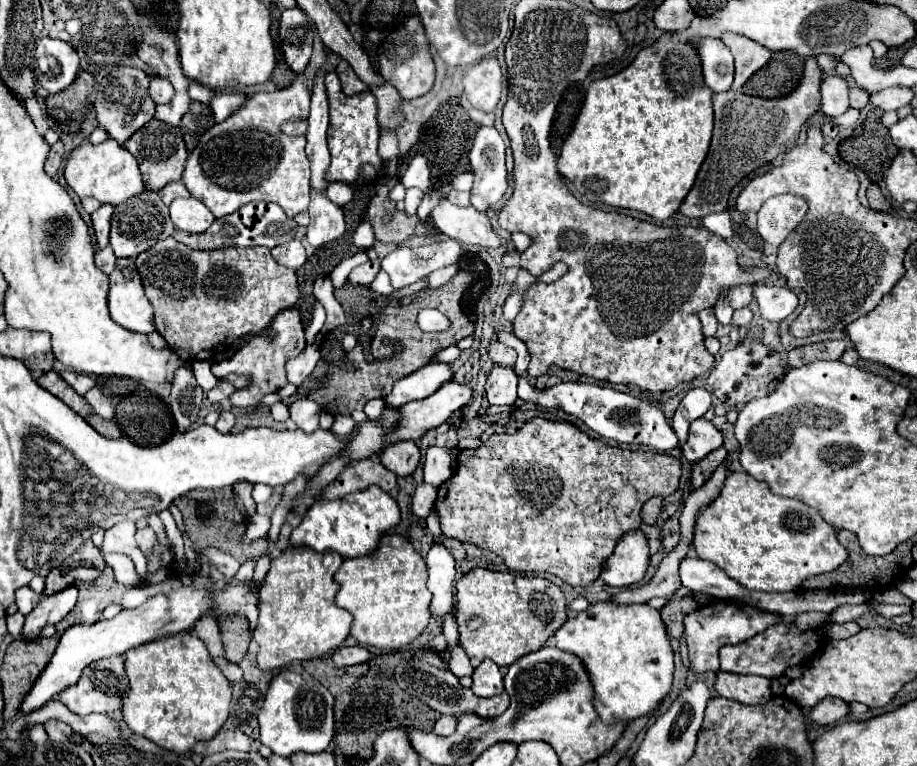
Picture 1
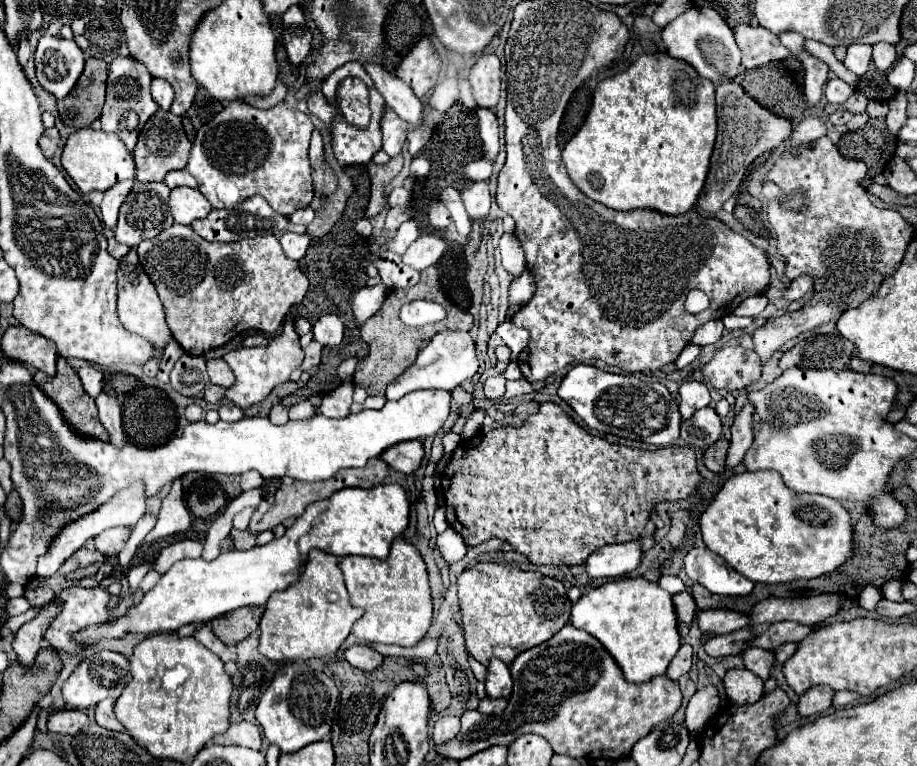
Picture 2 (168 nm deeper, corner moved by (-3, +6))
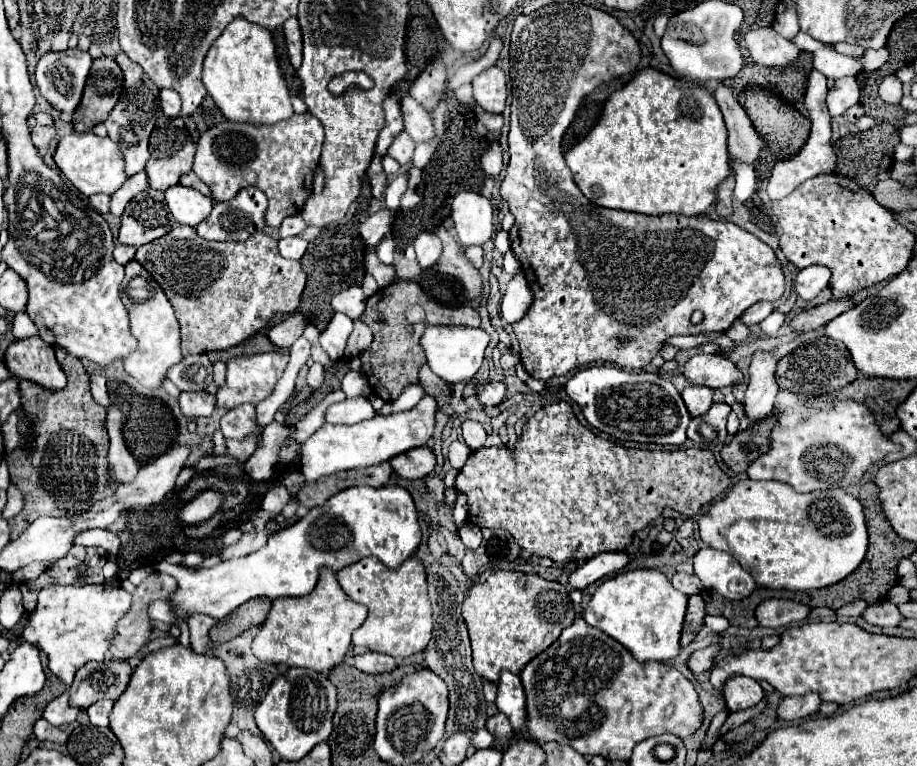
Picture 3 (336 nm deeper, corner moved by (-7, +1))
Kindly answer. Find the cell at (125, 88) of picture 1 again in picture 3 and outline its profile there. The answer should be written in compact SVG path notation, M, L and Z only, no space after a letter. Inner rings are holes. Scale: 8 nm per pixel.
M123 51L115 55L115 61L119 63L123 75L125 75L125 87L123 87L123 97L115 105L115 109L109 113L109 119L105 121L107 133L113 141L119 143L123 159L125 159L125 173L127 177L139 173L145 169L145 163L149 159L149 135L155 127L157 117L161 115L159 107L159 87L143 73L143 69L133 63Z

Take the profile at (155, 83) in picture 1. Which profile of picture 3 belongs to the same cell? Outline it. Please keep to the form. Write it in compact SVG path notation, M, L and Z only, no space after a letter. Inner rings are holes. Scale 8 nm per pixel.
M161 89L159 99L161 99L161 109L163 109L163 113L167 117L179 117L181 115L181 101L179 101L179 97L177 97L175 91Z

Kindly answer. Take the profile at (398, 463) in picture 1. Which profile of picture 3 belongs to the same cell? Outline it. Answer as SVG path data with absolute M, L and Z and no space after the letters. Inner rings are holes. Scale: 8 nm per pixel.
M417 447L393 457L389 463L403 479L423 479L433 471L435 455L429 447Z

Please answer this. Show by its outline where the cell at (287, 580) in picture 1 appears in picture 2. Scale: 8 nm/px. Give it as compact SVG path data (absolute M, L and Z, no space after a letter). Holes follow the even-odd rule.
M311 550L299 580L287 586L287 590L273 592L259 622L259 652L263 656L273 662L309 660L339 650L355 620L363 616L363 610L349 604L349 594L337 560L337 556L323 550Z

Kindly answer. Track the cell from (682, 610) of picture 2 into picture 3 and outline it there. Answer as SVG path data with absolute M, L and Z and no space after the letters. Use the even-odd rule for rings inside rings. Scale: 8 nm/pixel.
M691 595L689 597L689 605L687 605L687 615L685 615L685 623L683 623L683 631L681 631L681 645L689 645L701 625L703 625L703 617L705 617L705 603L703 603L703 597L701 595Z

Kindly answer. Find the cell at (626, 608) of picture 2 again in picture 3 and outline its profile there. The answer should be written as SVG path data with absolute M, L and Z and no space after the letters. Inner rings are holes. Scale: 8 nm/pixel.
M659 569L619 573L597 585L583 619L631 649L637 661L669 661L679 655L679 635L687 609L687 595L677 591Z

